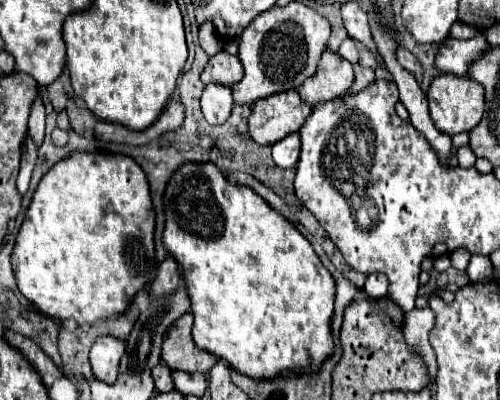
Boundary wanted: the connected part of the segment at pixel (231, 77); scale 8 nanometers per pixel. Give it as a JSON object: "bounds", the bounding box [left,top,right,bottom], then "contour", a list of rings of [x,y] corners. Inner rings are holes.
{"bounds":[201,53,243,85],"contour":[[[217,53],[215,57],[209,59],[207,67],[203,69],[201,73],[201,81],[205,85],[209,83],[219,83],[219,85],[235,85],[239,79],[243,77],[243,67],[241,67],[241,61],[237,55],[231,55],[231,53]]]}

